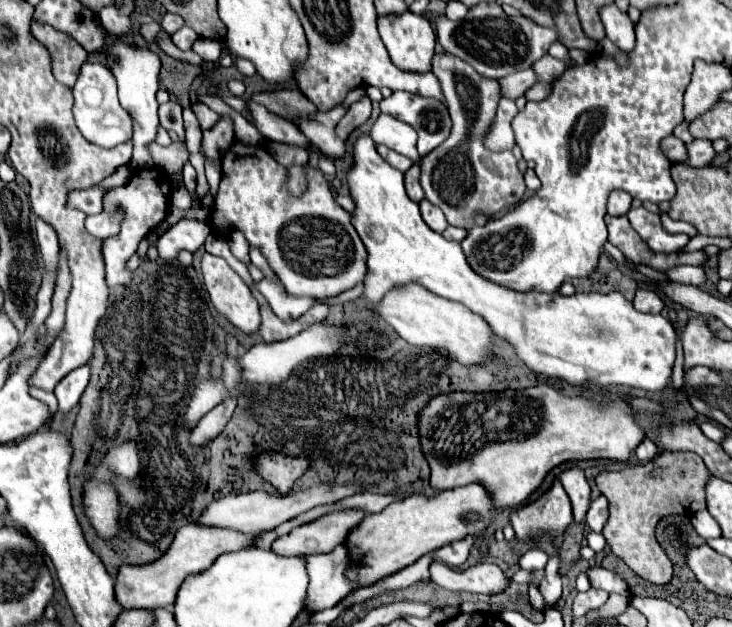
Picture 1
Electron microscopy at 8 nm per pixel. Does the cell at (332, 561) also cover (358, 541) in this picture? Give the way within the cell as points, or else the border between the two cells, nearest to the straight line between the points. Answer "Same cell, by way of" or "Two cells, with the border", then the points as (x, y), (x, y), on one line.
Two cells, with the border (346, 543), (350, 550), (350, 559), (355, 562), (346, 571), (346, 575), (351, 580), (360, 583), (362, 587)

